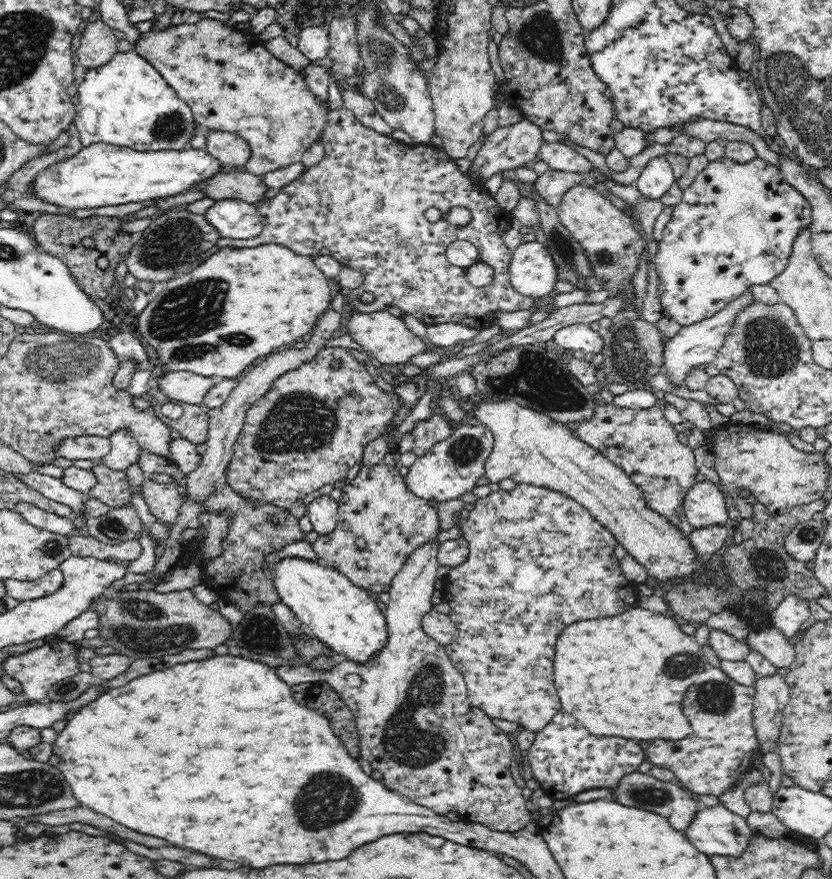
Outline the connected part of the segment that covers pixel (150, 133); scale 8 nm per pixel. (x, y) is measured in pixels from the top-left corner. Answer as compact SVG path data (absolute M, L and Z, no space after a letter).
M133 51L117 53L105 66L88 69L86 78L77 86L77 94L75 126L83 147L103 142L132 148L136 152L180 151L190 148L190 142L199 130L187 102L164 82L156 68Z

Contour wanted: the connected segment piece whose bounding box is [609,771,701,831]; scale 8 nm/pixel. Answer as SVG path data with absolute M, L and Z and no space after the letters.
M632 771L624 774L617 780L616 786L611 788L609 800L620 805L638 810L648 810L654 814L664 816L666 820L679 831L684 830L691 823L694 813L700 809L700 804L695 802L690 792L676 781L664 781L649 773Z

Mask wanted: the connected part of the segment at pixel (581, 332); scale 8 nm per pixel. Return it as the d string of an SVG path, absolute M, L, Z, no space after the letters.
M574 324L560 330L554 336L556 344L568 350L583 352L588 358L594 355L602 355L604 350L604 339L602 332L594 332L589 325Z

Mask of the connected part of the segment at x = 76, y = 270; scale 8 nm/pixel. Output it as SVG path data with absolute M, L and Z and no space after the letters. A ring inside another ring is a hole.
M44 213L37 218L33 225L35 241L42 252L46 252L68 265L72 275L78 280L80 287L84 289L91 297L105 299L112 294L114 288L114 272L120 262L125 262L131 246L136 241L132 233L122 229L124 219L120 216L100 216L92 215L85 218L78 218L75 215L67 214L48 214ZM92 238L94 246L86 247L82 240ZM100 256L106 256L109 260L109 267L101 270L96 267L96 259Z

